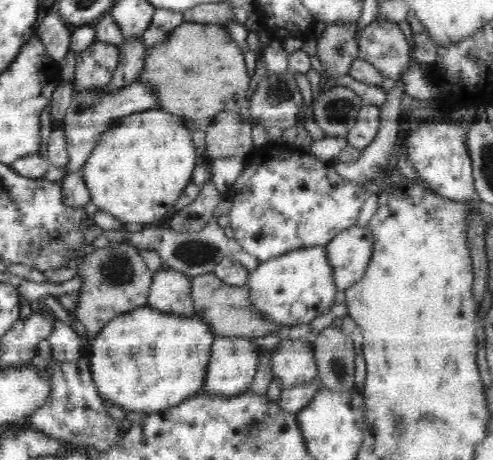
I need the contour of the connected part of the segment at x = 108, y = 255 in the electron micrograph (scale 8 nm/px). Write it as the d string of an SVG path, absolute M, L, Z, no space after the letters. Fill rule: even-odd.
M127 241L113 243L109 247L89 252L78 266L77 275L83 278L83 282L79 290L80 297L76 306L76 318L85 326L86 334L89 338L94 337L112 318L148 304L148 292L152 283L153 273L147 267L143 258L139 256L139 250Z

